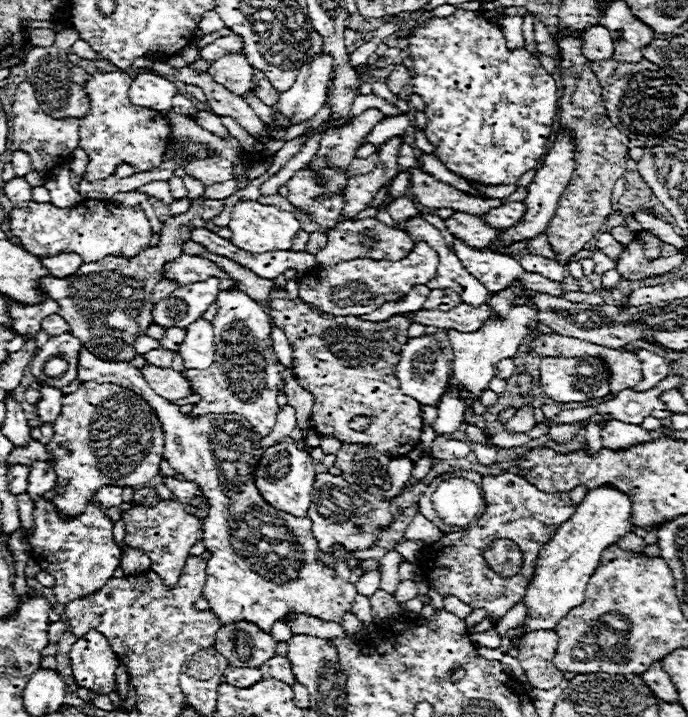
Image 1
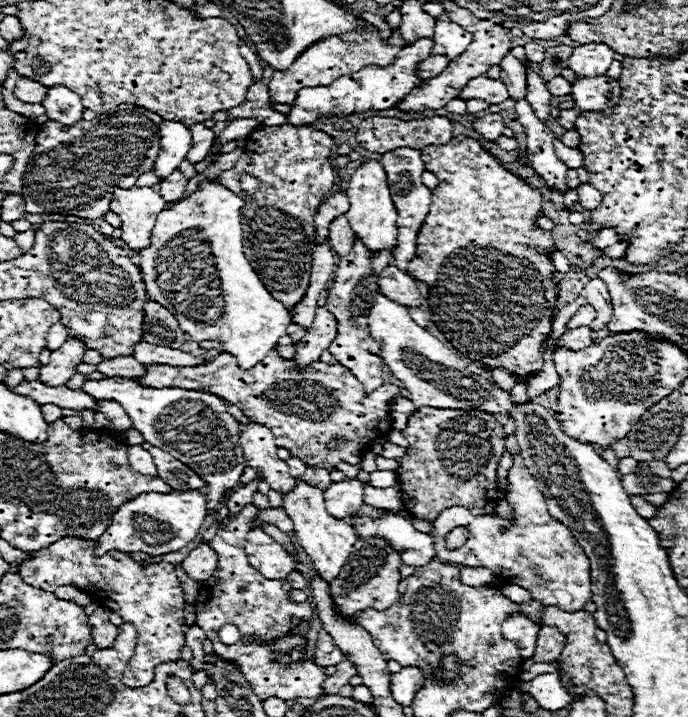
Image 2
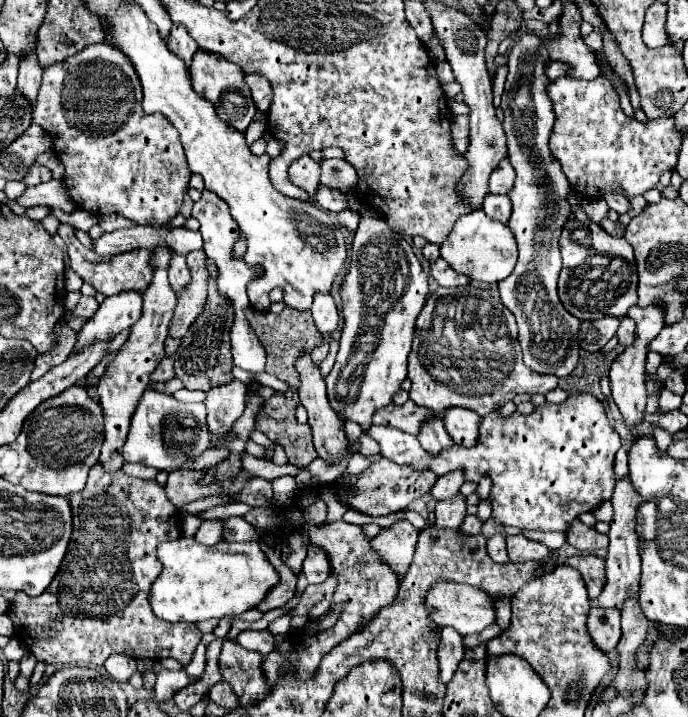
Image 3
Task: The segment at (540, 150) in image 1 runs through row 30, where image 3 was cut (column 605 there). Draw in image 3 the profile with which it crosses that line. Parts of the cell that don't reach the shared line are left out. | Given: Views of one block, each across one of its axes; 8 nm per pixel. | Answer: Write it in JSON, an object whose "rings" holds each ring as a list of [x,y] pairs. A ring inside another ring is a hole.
{"rings":[[[592,394],[570,396],[562,404],[544,404],[538,406],[530,416],[522,416],[514,412],[508,418],[494,411],[480,420],[480,440],[472,448],[464,448],[454,444],[454,448],[446,448],[440,456],[432,456],[420,448],[416,436],[400,432],[396,428],[372,426],[368,434],[380,444],[380,454],[390,458],[396,464],[412,466],[414,470],[430,470],[436,476],[444,476],[448,472],[460,470],[464,472],[466,482],[478,482],[482,476],[490,476],[492,490],[492,520],[510,524],[516,528],[528,530],[552,530],[552,532],[568,532],[572,520],[580,514],[594,510],[602,502],[612,498],[614,492],[614,454],[620,450],[620,436],[610,426],[606,418],[604,404]]]}

